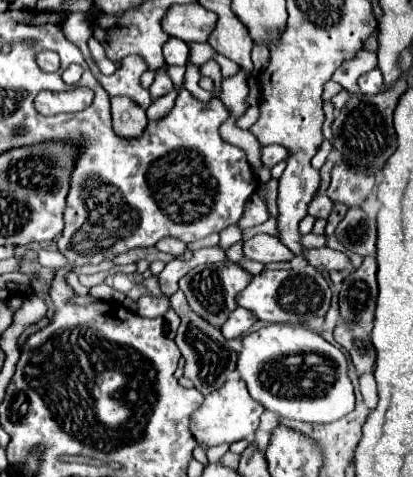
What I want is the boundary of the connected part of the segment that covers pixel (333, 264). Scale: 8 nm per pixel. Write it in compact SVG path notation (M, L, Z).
M311 248L311 250L305 250L303 252L305 260L309 264L313 264L317 270L351 270L353 272L353 266L349 262L349 258L343 254L343 252L335 252L331 248Z

